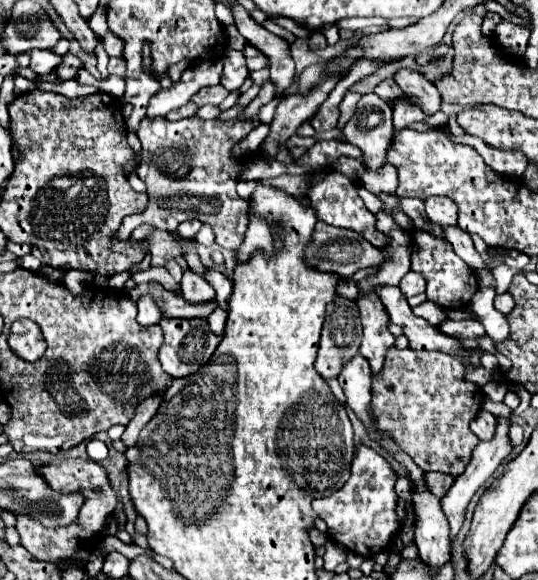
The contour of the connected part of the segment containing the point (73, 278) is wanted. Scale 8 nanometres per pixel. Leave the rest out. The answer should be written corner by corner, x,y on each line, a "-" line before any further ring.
71,269
69,273
63,275
63,281
67,283
65,287
71,291
71,293
81,293
81,283
87,283
87,273
85,271
79,271
79,269

